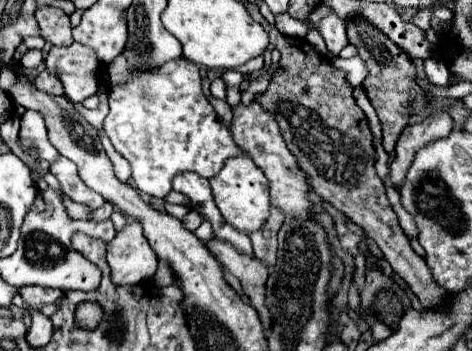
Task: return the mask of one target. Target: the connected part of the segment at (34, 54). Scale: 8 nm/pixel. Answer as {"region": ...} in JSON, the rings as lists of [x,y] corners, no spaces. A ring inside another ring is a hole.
{"region":[[[29,49],[29,51],[21,57],[21,65],[23,65],[25,69],[35,69],[41,61],[43,61],[43,55],[41,55],[41,51],[37,51],[37,49]]]}

